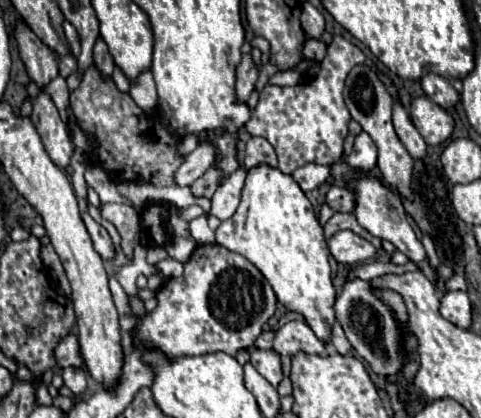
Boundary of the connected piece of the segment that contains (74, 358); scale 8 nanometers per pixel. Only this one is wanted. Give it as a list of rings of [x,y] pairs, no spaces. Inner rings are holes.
[[[70,331],[66,337],[60,339],[60,343],[54,349],[54,357],[56,357],[58,367],[62,367],[62,369],[64,367],[78,367],[78,369],[86,371],[82,353],[80,353],[80,345],[76,339],[76,331]]]

